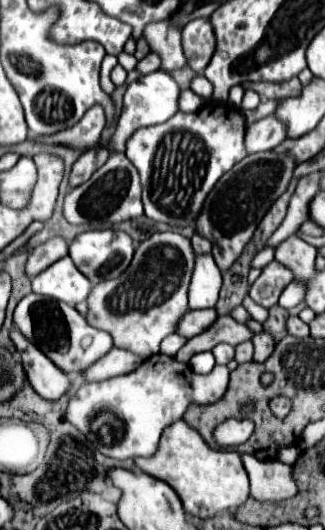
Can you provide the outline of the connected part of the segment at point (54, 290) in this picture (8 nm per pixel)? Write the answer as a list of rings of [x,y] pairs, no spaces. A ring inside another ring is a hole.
[[[64,256],[62,260],[54,262],[50,268],[32,278],[34,294],[42,294],[54,300],[64,300],[70,306],[84,302],[90,290],[92,290],[90,280],[86,280],[86,276],[78,272],[70,256]]]

